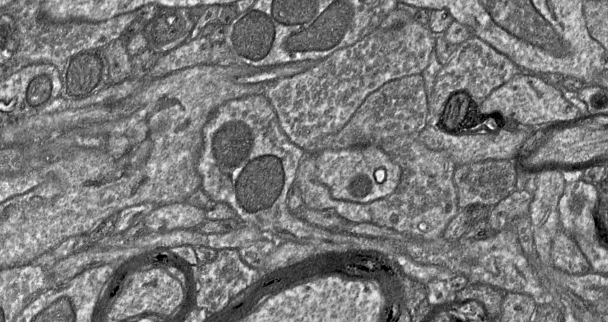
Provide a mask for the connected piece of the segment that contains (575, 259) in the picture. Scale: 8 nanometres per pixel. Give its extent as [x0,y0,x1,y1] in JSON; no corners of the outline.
[551,229,591,274]

